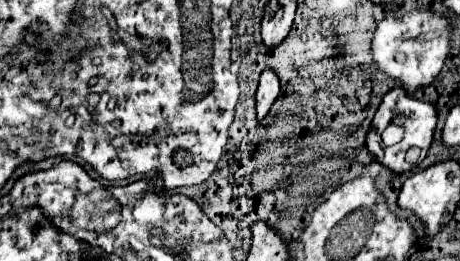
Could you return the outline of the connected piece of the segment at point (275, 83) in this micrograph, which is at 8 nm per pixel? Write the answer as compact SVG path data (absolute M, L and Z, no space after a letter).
M264 69L260 75L260 85L256 91L256 111L258 111L258 121L266 117L270 111L272 103L276 101L280 93L280 79L272 69Z

